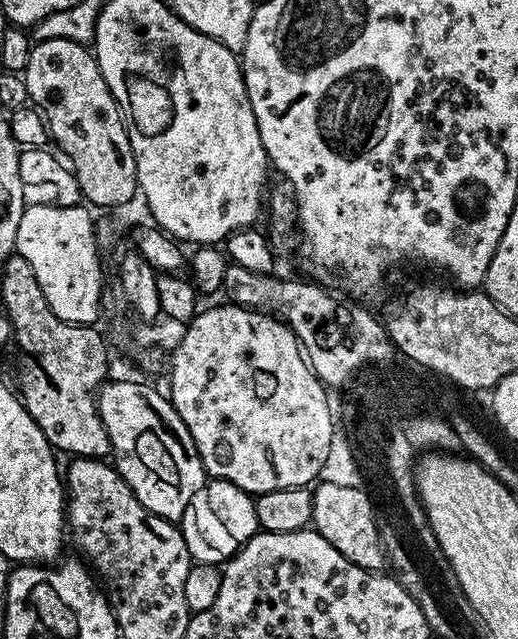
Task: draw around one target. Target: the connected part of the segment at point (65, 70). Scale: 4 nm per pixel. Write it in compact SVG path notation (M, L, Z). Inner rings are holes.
M64 38L39 40L31 47L24 79L26 92L30 95L29 103L40 110L44 117L49 139L55 140L62 147L61 155L68 161L78 180L83 197L87 201L90 199L91 205L99 204L102 208L118 208L121 204L128 203L133 196L137 197L138 175L130 135L126 133L123 113L114 101L112 90L108 90L108 82L104 82L104 74L94 58L93 51L87 45Z

